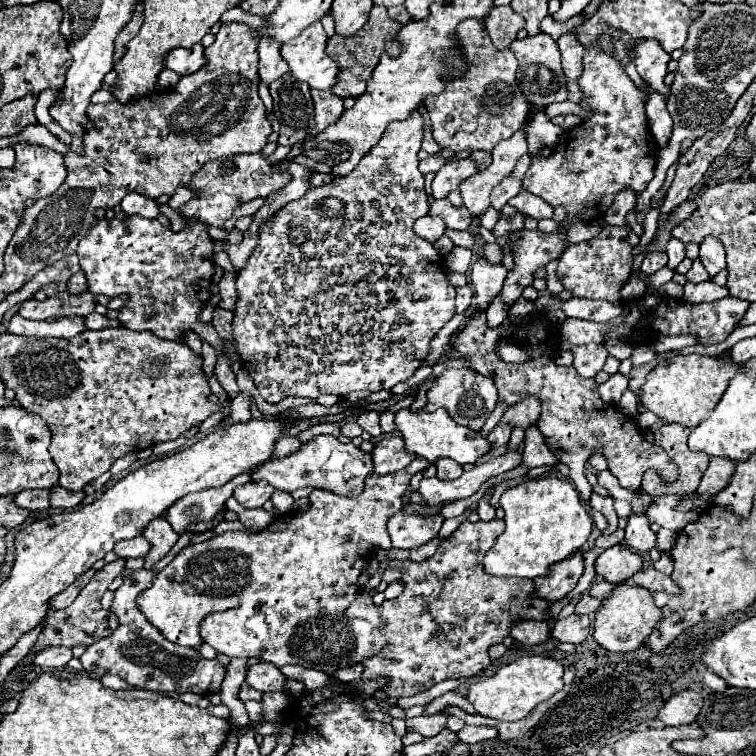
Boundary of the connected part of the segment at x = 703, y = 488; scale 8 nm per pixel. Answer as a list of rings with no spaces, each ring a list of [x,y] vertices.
[[[711,458],[697,492],[715,496],[731,482],[733,474],[735,474],[735,462],[733,460],[723,460],[723,458],[715,460],[715,458]]]

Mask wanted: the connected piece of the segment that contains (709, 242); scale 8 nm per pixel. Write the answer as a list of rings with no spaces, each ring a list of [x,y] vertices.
[[[711,236],[707,240],[703,240],[703,244],[699,248],[701,248],[699,260],[703,262],[705,270],[709,272],[711,280],[713,280],[727,266],[727,262],[725,262],[725,248],[719,244],[719,240],[715,240]]]

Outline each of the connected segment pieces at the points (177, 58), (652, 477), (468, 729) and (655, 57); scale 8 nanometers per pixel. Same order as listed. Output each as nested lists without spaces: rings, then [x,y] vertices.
[[[195,44],[193,48],[185,50],[185,48],[175,48],[175,52],[171,52],[171,56],[167,56],[167,64],[165,68],[177,72],[179,76],[185,76],[185,74],[191,74],[191,72],[197,72],[201,66],[207,64],[207,58],[205,58],[205,48],[203,44]]]
[[[647,470],[647,472],[643,474],[641,490],[643,490],[643,492],[647,492],[649,496],[653,496],[653,500],[655,500],[655,498],[659,498],[659,496],[661,496],[659,488],[663,488],[663,482],[661,482],[661,478],[657,476],[657,472],[655,472],[655,470]]]
[[[465,725],[457,735],[460,741],[475,744],[497,737],[498,731],[496,728],[489,726]]]
[[[645,40],[643,44],[639,44],[637,48],[637,60],[635,60],[635,66],[637,66],[637,72],[639,76],[643,78],[643,82],[663,94],[663,96],[669,96],[669,88],[665,86],[665,76],[667,76],[667,62],[669,62],[671,56],[667,56],[667,52],[663,52],[659,48],[659,44],[655,44],[653,40]]]

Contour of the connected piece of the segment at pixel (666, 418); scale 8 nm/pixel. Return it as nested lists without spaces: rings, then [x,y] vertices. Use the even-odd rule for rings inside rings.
[[[679,354],[675,358],[675,362],[671,364],[661,364],[659,368],[655,368],[655,372],[651,372],[651,376],[647,376],[647,384],[643,386],[643,394],[641,394],[641,406],[653,414],[657,414],[663,422],[677,422],[689,428],[699,426],[703,420],[707,420],[707,416],[713,412],[713,408],[717,406],[717,402],[721,400],[729,380],[743,372],[743,364],[735,362],[731,356],[699,356],[699,354]]]

